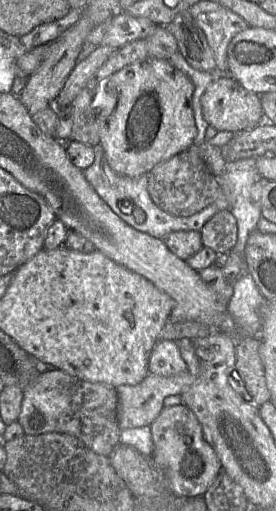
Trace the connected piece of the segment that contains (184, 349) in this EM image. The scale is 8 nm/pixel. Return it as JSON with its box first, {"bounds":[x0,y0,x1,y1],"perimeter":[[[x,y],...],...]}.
{"bounds":[116,338,201,430],"perimeter":[[[187,338],[175,341],[179,347],[181,357],[187,364],[185,372],[167,377],[149,373],[137,385],[123,384],[116,387],[118,396],[117,418],[121,430],[123,428],[151,425],[164,408],[164,399],[170,395],[181,395],[198,378],[201,360],[196,354],[193,341]]]}

